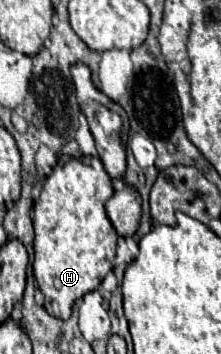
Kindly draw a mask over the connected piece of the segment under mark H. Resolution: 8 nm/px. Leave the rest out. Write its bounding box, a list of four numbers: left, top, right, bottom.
[32,156,118,320]

